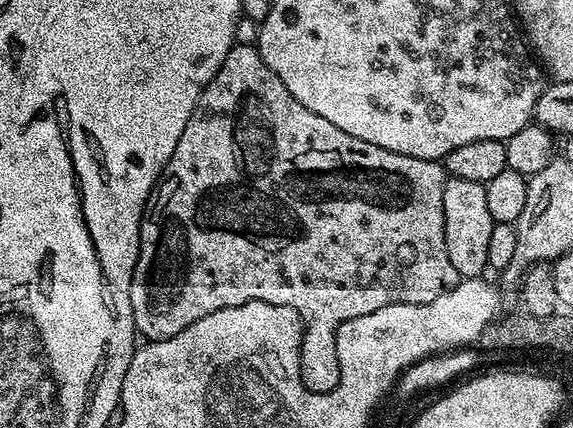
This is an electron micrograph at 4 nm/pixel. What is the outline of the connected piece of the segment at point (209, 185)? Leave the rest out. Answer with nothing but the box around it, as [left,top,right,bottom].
[131,44,461,393]

